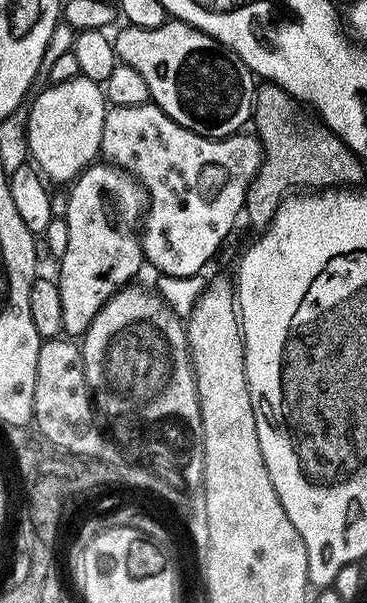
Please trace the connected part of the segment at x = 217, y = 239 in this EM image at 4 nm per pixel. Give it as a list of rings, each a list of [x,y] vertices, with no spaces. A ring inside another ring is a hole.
[[[148,102],[141,106],[125,106],[124,108],[108,107],[107,117],[105,118],[105,126],[101,134],[101,146],[99,151],[102,159],[106,163],[114,164],[116,168],[125,168],[132,176],[136,177],[143,186],[143,191],[149,197],[149,209],[151,208],[151,221],[141,228],[141,243],[143,245],[143,255],[159,271],[163,276],[176,276],[179,280],[198,277],[199,271],[210,262],[215,256],[215,251],[223,244],[223,239],[231,232],[231,227],[235,224],[235,219],[240,219],[241,213],[244,211],[247,202],[247,188],[253,182],[253,178],[257,174],[257,170],[263,164],[263,145],[259,143],[254,135],[236,134],[226,136],[223,140],[214,140],[213,138],[205,138],[201,134],[193,134],[193,130],[185,130],[185,126],[181,126],[177,122],[173,122],[173,118],[165,115],[154,102]]]

